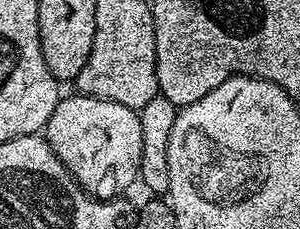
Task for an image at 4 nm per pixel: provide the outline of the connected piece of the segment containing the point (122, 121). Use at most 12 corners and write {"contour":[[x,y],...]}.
{"contour":[[59,98],[46,143],[99,201],[139,182],[135,108]]}

